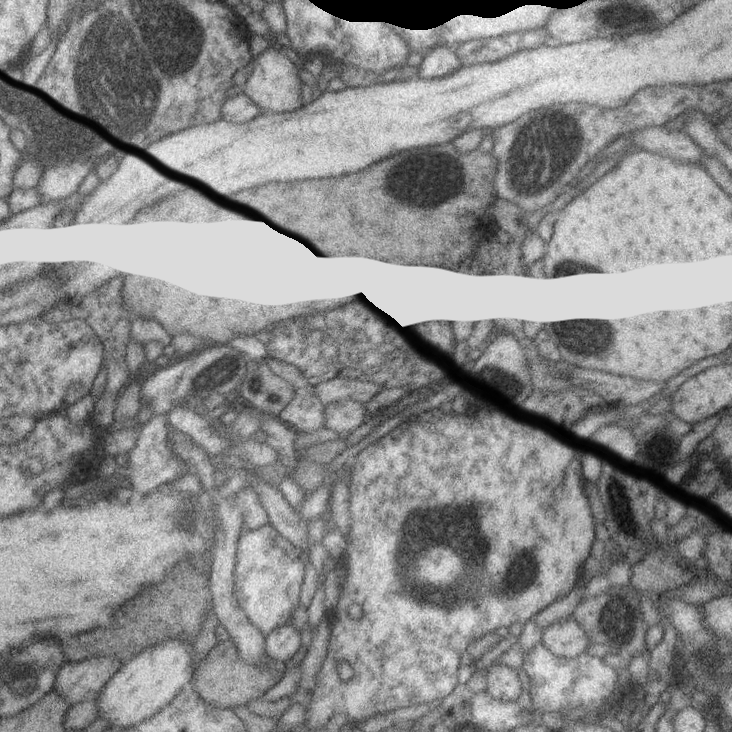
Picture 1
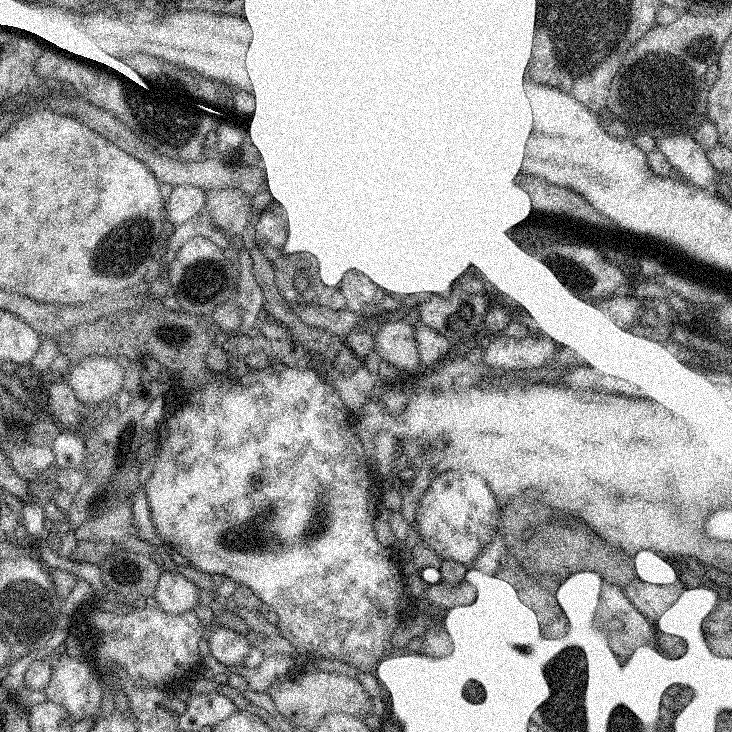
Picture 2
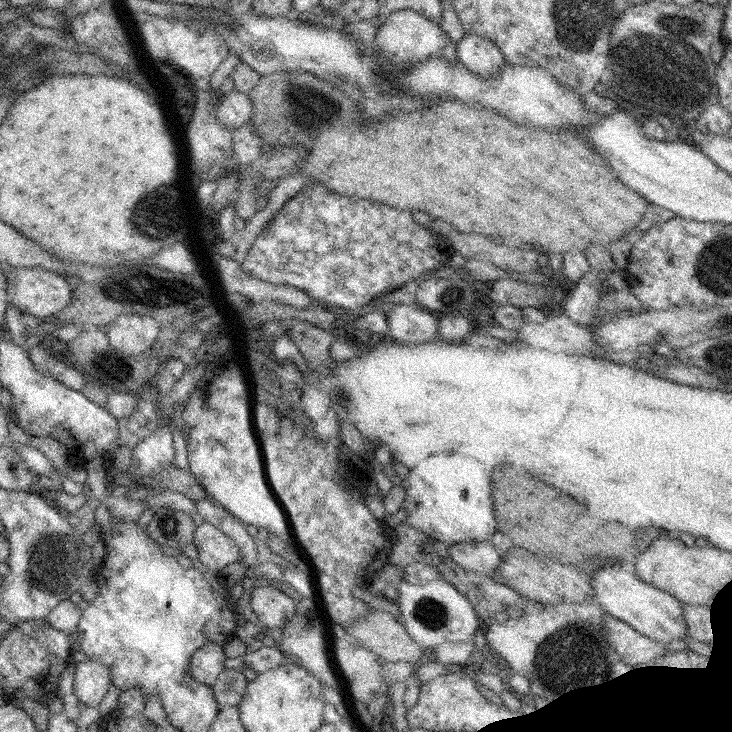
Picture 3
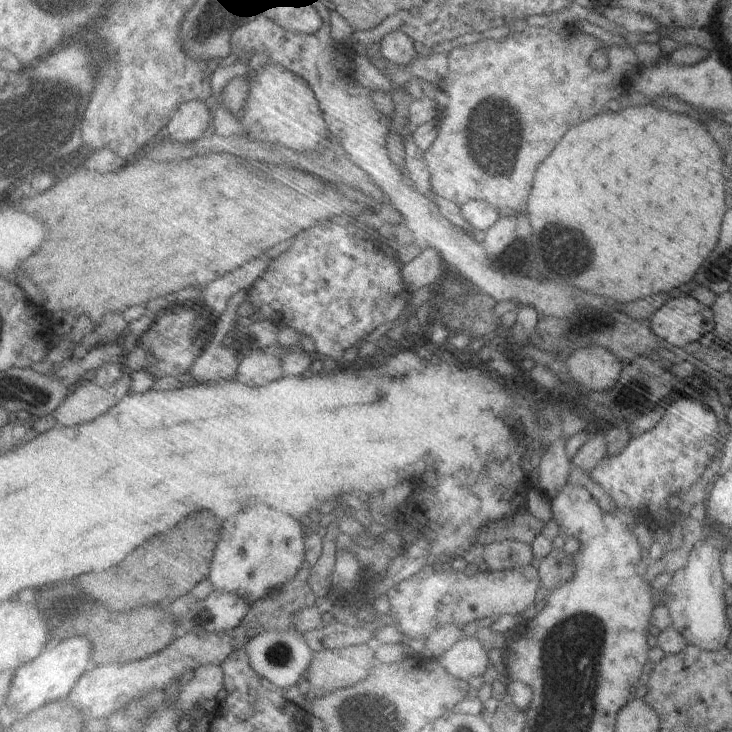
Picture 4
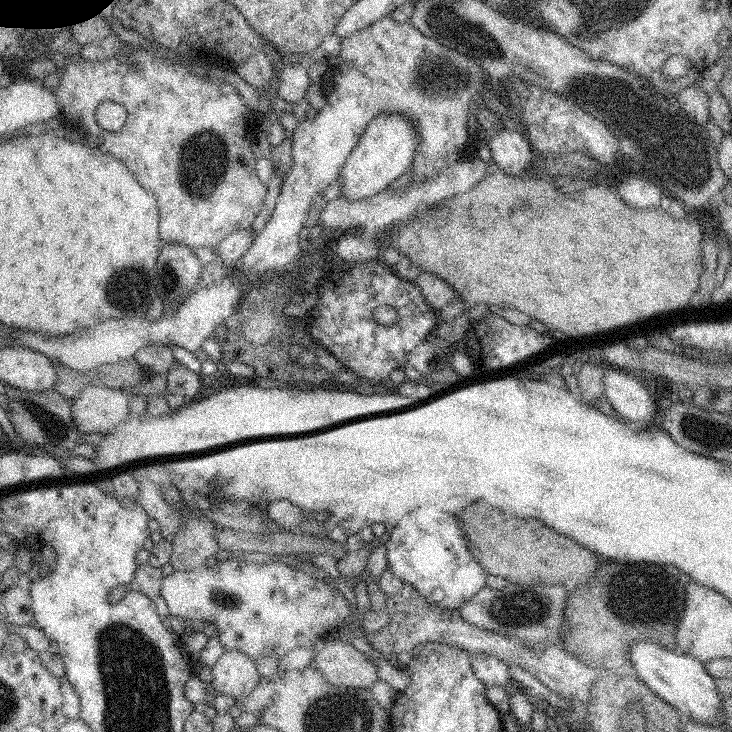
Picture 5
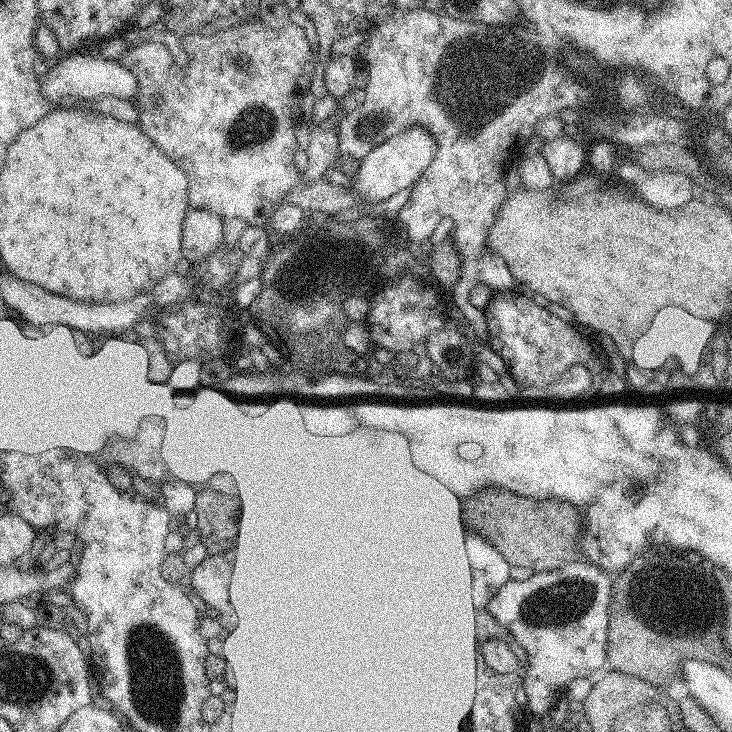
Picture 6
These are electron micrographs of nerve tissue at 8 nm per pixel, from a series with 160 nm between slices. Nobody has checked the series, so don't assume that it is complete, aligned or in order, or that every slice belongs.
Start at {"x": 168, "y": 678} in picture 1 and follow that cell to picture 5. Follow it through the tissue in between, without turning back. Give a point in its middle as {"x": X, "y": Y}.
{"x": 681, "y": 682}

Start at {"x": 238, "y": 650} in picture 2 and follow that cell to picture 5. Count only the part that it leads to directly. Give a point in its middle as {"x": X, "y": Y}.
{"x": 236, "y": 675}

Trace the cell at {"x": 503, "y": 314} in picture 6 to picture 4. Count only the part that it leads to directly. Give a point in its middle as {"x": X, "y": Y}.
{"x": 178, "y": 337}

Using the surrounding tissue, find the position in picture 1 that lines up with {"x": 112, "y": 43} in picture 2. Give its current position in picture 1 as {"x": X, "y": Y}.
{"x": 597, "y": 80}

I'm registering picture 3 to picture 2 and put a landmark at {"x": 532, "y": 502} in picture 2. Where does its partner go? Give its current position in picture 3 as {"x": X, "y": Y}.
{"x": 535, "y": 476}

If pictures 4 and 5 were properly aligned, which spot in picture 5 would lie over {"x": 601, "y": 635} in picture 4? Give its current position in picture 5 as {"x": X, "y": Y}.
{"x": 103, "y": 643}

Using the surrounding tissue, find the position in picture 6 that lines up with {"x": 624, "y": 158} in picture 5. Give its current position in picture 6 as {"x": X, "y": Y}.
{"x": 664, "y": 152}

